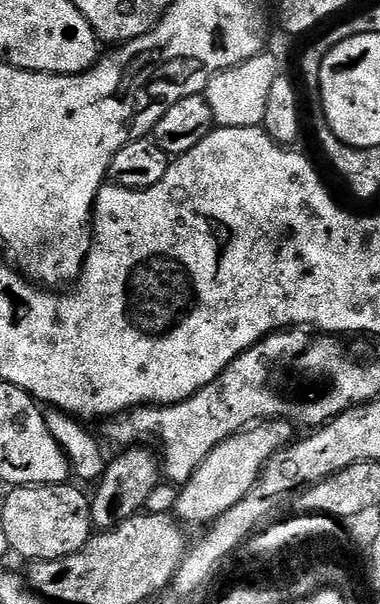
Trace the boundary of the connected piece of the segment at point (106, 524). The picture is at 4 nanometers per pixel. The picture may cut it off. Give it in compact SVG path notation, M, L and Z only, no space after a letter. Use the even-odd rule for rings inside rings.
M128 447L116 458L109 460L104 467L98 484L95 486L96 494L91 494L92 527L93 530L103 531L115 529L126 519L135 517L147 506L150 495L156 491L157 485L162 481L162 461L155 452L147 453L144 447Z

